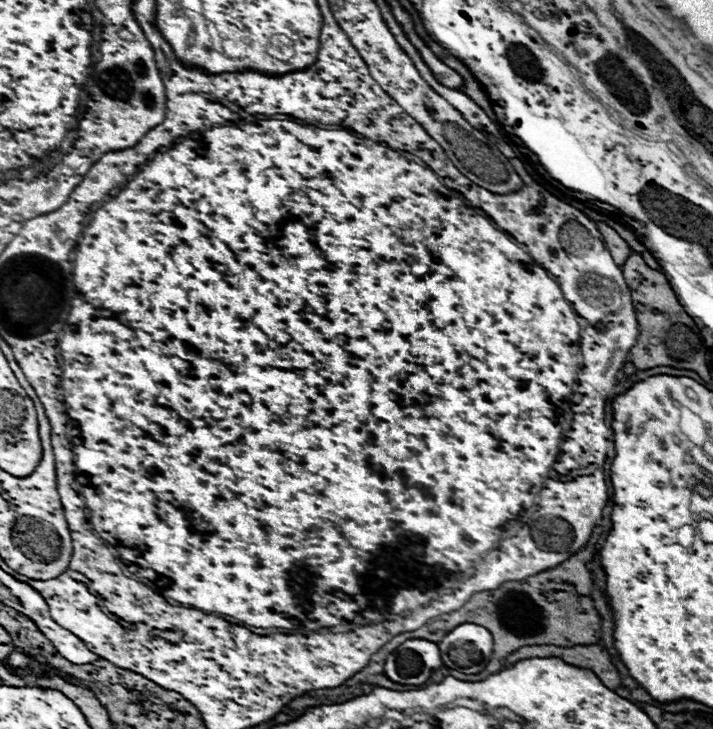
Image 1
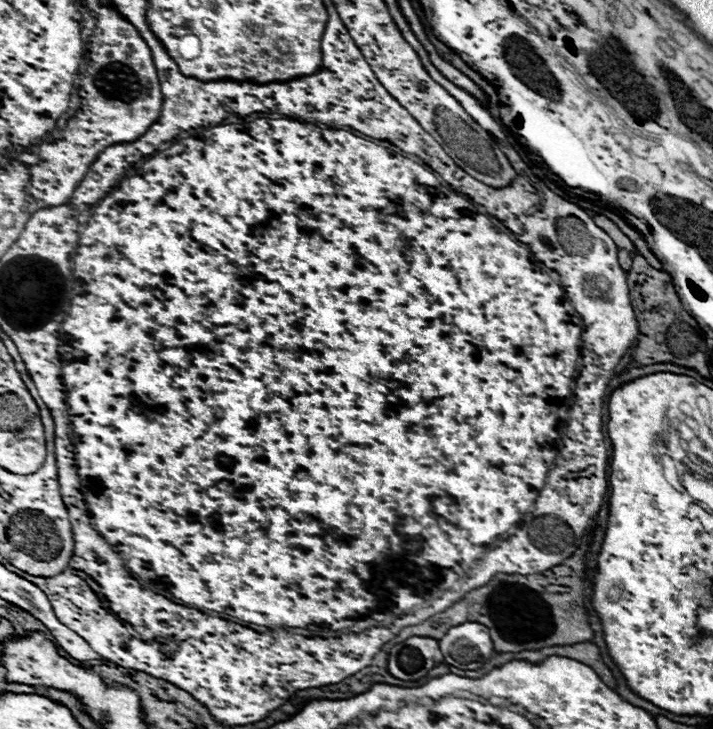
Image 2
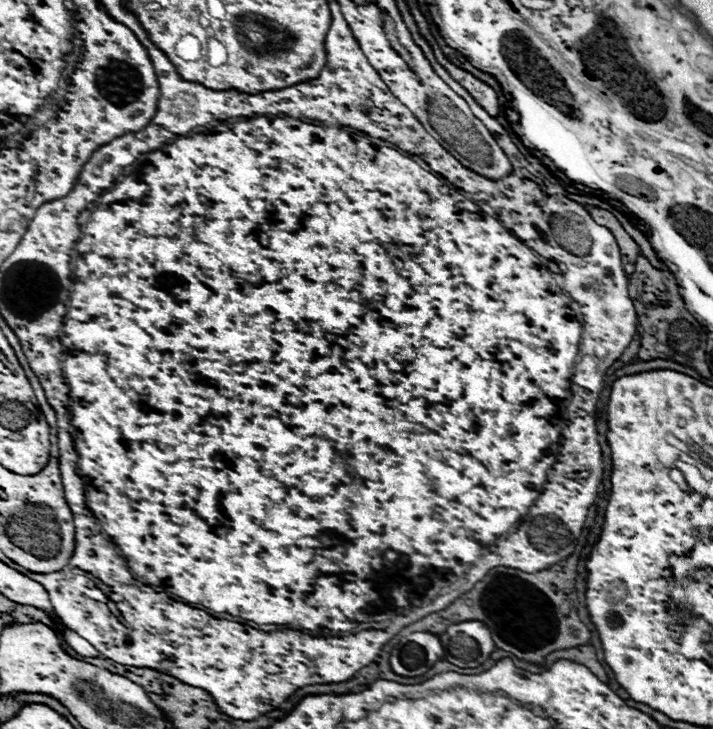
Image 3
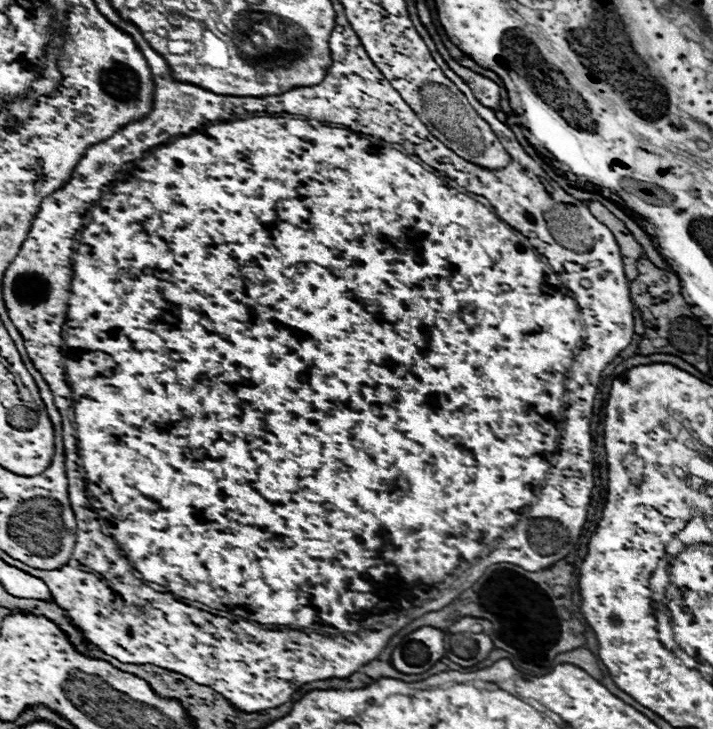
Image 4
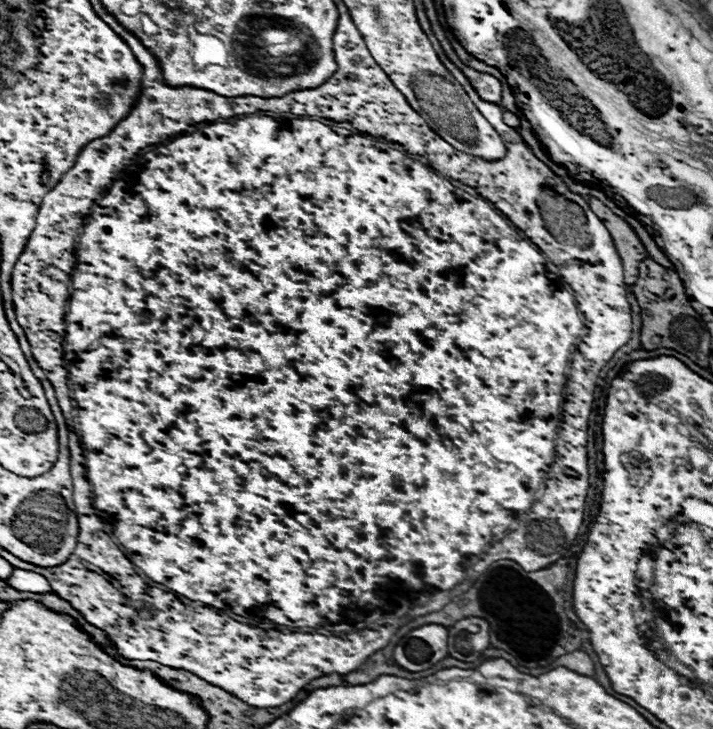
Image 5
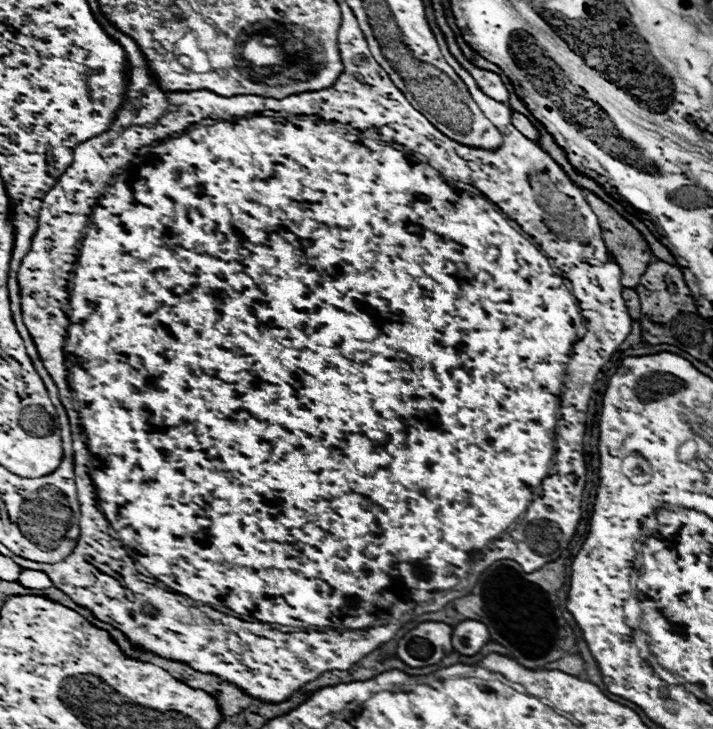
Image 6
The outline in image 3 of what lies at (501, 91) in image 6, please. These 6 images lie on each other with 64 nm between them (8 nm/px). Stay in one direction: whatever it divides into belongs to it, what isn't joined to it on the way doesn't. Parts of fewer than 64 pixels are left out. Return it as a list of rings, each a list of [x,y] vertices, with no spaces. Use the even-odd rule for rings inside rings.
[[[448,62],[448,66],[444,64],[444,68],[450,72],[450,76],[452,76],[458,84],[462,84],[462,86],[474,96],[474,100],[476,100],[482,108],[486,108],[486,112],[490,112],[492,116],[498,114],[498,98],[496,98],[496,92],[494,92],[490,86],[486,86],[484,82],[480,82],[478,78],[474,78],[472,74],[464,72],[462,68],[458,68],[458,66],[450,64],[450,62]]]

